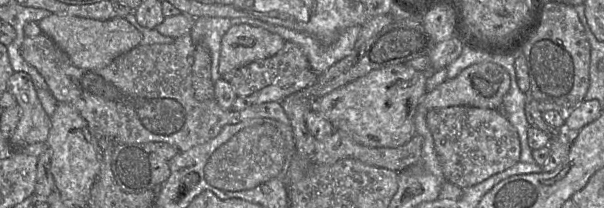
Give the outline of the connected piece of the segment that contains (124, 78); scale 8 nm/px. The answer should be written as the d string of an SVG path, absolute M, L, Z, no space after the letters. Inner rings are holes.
M190 33L182 35L170 44L138 45L99 69L83 69L74 66L68 55L48 36L25 37L20 53L45 80L48 90L58 103L74 107L85 119L90 131L97 137L105 137L117 144L165 142L178 152L185 152L216 137L222 128L252 118L269 118L290 125L280 102L253 104L242 111L222 109L215 99L199 101L192 86L192 65L195 45Z

